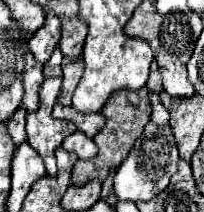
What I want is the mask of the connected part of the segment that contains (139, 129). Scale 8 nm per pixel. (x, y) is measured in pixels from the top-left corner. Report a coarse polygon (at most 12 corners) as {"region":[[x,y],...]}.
{"region":[[147,87],[115,91],[93,137],[99,153],[75,163],[71,183],[103,181],[151,117]]}

